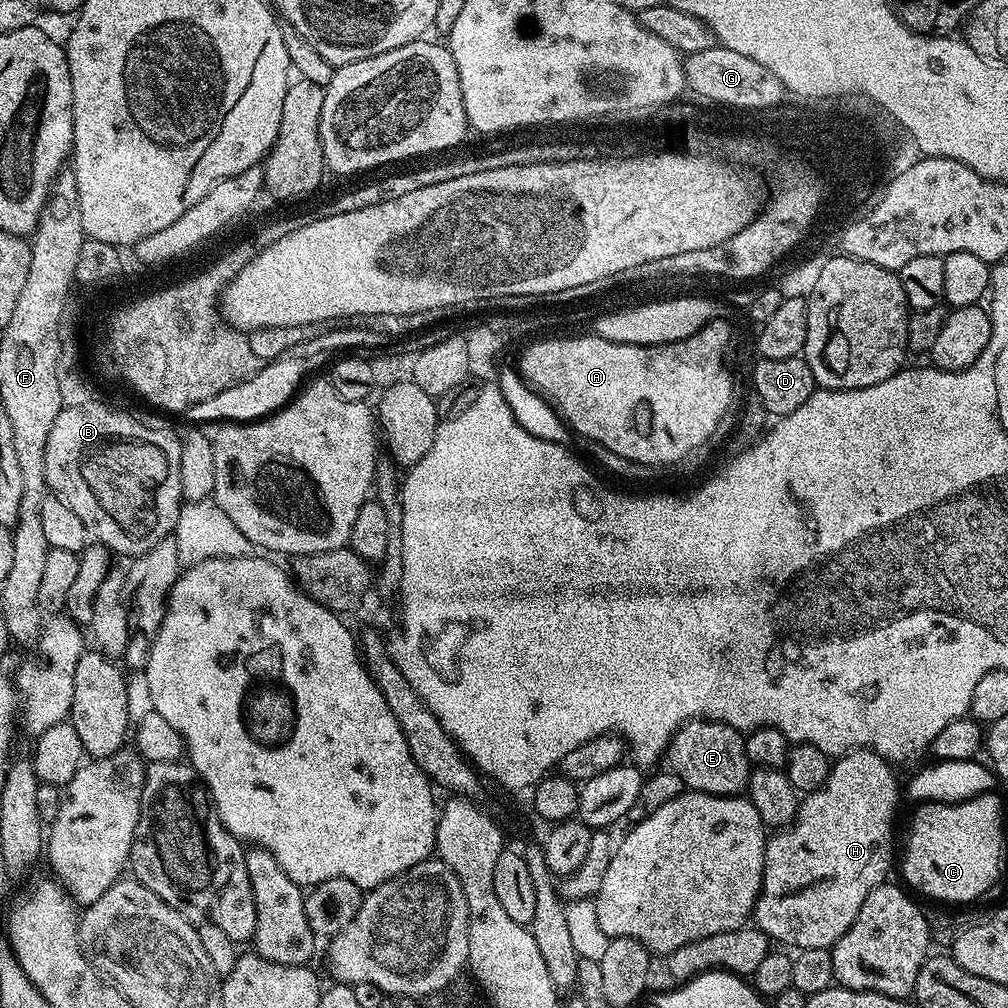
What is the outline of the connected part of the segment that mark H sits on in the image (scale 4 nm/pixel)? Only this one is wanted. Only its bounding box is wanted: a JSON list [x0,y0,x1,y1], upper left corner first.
[754,748,902,950]

